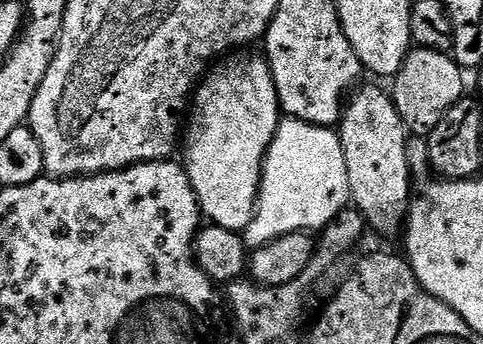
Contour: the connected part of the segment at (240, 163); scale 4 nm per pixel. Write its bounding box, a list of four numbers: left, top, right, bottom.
[181,54,281,232]

